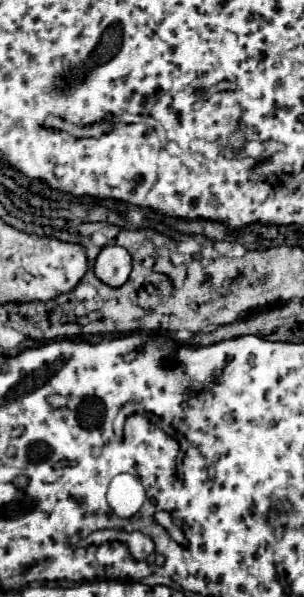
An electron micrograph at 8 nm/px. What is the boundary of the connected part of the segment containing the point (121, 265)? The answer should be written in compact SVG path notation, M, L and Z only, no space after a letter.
M104 246L96 258L94 272L108 286L122 286L132 270L132 258L122 246Z

